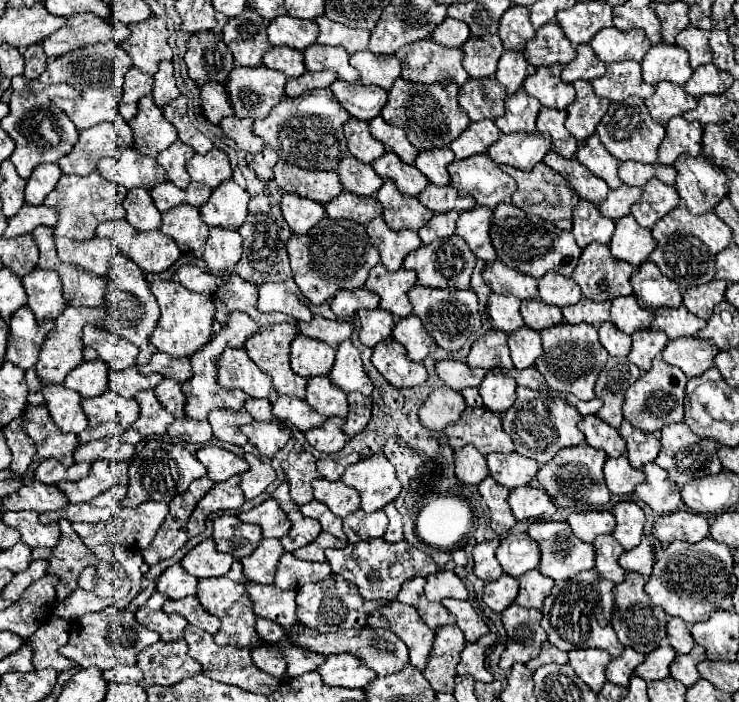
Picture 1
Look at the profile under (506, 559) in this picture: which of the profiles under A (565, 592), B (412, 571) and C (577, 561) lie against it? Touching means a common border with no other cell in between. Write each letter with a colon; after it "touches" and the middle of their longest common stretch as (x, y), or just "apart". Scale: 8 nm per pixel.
A: apart
B: apart
C: touches (538, 545)

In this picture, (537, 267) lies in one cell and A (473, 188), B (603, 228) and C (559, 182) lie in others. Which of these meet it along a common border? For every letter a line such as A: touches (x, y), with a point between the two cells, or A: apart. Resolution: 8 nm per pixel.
A: touches (501, 202)
B: touches (575, 239)
C: touches (538, 216)

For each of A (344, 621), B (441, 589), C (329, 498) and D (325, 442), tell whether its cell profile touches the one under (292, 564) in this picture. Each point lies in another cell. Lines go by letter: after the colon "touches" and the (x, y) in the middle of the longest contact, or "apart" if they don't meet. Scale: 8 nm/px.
A: touches (315, 582)
B: apart
C: apart
D: apart

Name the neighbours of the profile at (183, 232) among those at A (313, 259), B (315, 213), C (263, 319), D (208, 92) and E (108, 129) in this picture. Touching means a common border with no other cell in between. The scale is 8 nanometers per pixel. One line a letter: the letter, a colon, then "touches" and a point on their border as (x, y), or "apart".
A: apart
B: apart
C: apart
D: apart
E: apart

